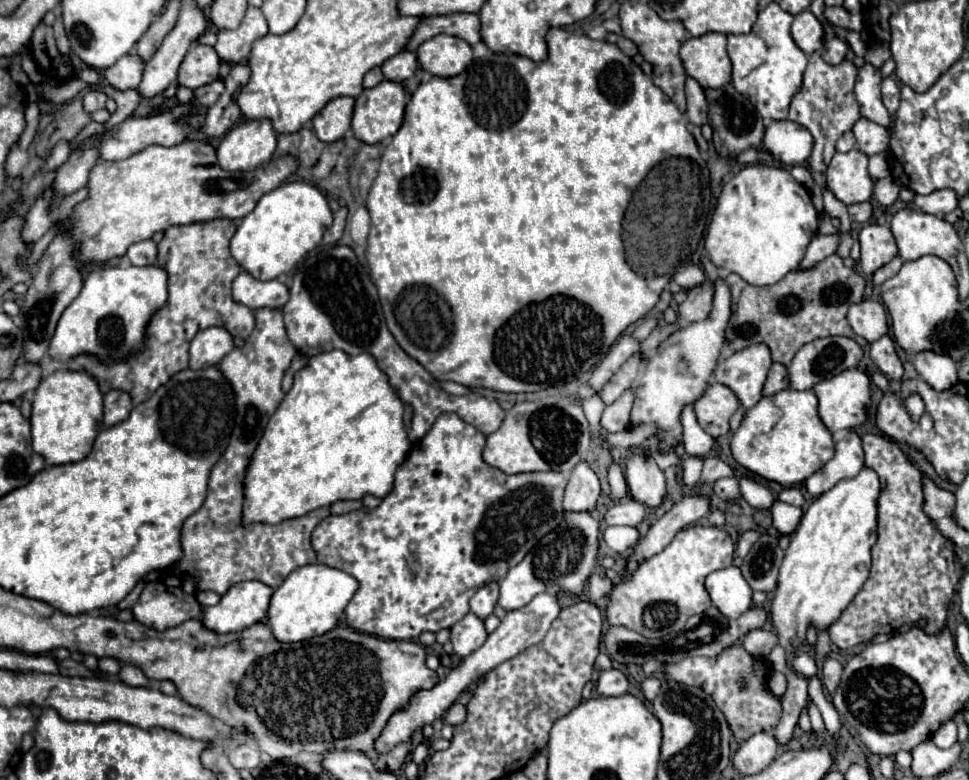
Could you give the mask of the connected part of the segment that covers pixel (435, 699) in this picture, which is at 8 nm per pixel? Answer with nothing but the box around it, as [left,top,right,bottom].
[375,593,561,753]

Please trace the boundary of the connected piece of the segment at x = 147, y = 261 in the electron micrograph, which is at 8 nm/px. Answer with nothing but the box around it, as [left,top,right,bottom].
[127,239,157,265]

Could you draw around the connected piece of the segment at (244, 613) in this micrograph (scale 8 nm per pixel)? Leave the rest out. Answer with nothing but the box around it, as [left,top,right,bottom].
[201,581,273,633]

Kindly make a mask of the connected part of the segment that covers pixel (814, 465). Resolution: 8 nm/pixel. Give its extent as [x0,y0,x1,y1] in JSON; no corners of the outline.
[731,389,835,485]

